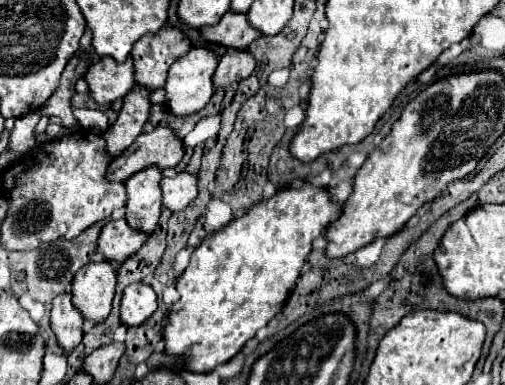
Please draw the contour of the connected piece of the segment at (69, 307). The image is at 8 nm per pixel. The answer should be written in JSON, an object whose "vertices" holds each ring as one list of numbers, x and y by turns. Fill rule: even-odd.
{"vertices":[[61,294,53,300,51,308,51,330,55,332,57,344,63,348,63,354,69,356,83,338,83,316,77,314,77,308,71,302,71,294]]}

